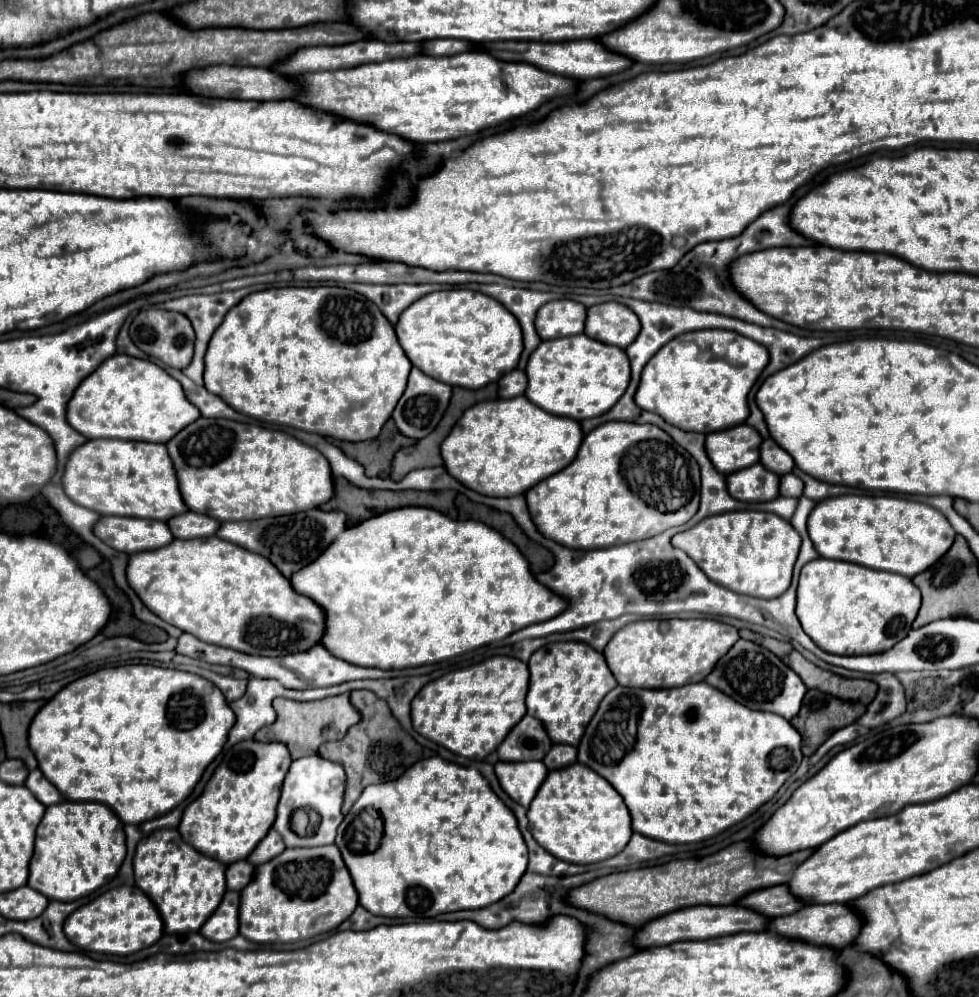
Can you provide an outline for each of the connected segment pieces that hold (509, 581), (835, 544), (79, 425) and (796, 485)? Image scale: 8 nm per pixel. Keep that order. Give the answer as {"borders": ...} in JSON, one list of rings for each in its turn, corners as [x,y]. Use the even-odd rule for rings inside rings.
{"borders":[[[[419,506],[389,510],[389,512],[383,512],[379,516],[373,516],[369,520],[353,526],[353,528],[347,528],[345,534],[341,534],[341,538],[337,538],[337,542],[333,542],[333,546],[329,546],[329,550],[325,550],[325,554],[321,558],[317,558],[309,566],[305,566],[305,570],[299,570],[297,574],[293,574],[291,584],[299,594],[309,596],[319,606],[323,606],[323,610],[327,614],[327,630],[325,630],[325,638],[321,640],[321,644],[325,648],[329,648],[329,652],[333,650],[333,654],[337,658],[343,658],[357,666],[373,666],[373,668],[383,668],[383,670],[413,668],[413,666],[435,664],[435,662],[443,662],[443,660],[461,656],[465,652],[471,652],[471,650],[491,644],[495,640],[503,640],[509,634],[513,634],[525,626],[545,622],[545,620],[561,614],[561,610],[565,610],[565,606],[569,606],[569,602],[565,602],[559,594],[553,594],[553,590],[549,590],[547,586],[541,586],[533,578],[533,574],[529,574],[529,564],[525,562],[525,556],[517,550],[517,546],[513,546],[511,542],[505,542],[505,538],[501,538],[501,534],[497,534],[497,530],[485,526],[483,522],[451,520],[449,516],[445,516],[433,508],[419,508]]],[[[835,496],[821,500],[807,520],[809,536],[823,558],[855,562],[913,578],[927,570],[949,550],[955,530],[947,518],[929,504],[895,496]]],[[[115,354],[89,374],[67,404],[69,424],[85,438],[119,438],[143,442],[169,442],[189,422],[195,422],[197,408],[185,398],[181,384],[151,360]]],[[[789,472],[789,474],[781,476],[779,494],[781,494],[781,496],[793,496],[793,498],[803,496],[803,482],[801,482],[793,472]]]]}

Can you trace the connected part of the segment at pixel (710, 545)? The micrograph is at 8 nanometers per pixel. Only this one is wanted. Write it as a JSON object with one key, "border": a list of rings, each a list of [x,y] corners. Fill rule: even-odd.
{"border":[[[739,510],[709,516],[693,528],[675,534],[671,538],[671,544],[685,550],[709,576],[709,580],[737,594],[755,598],[775,598],[781,596],[791,584],[801,536],[797,534],[797,530],[793,530],[793,526],[789,526],[787,520],[777,514]]]}

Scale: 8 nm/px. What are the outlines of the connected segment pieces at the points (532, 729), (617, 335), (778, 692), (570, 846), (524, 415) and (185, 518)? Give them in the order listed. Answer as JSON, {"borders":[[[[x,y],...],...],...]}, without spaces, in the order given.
{"borders":[[[[525,716],[501,742],[497,748],[499,760],[503,762],[527,762],[527,760],[541,760],[553,742],[543,728],[543,724],[533,718]]],[[[603,302],[587,310],[585,334],[605,344],[627,348],[637,338],[639,330],[641,322],[637,314],[625,304]]],[[[741,638],[715,664],[713,672],[705,678],[705,682],[709,686],[725,692],[727,696],[731,696],[733,700],[737,700],[739,704],[743,704],[751,710],[773,712],[773,714],[783,716],[785,720],[791,720],[793,716],[797,716],[801,700],[807,692],[801,678],[789,666],[785,666],[773,652],[769,652],[767,648],[753,644],[749,640],[741,640]]],[[[579,762],[547,774],[545,782],[541,784],[537,796],[533,798],[533,802],[529,806],[527,816],[529,816],[529,830],[531,830],[533,838],[541,846],[545,846],[545,850],[549,850],[549,854],[553,854],[565,862],[571,862],[571,864],[593,864],[593,862],[607,860],[607,858],[619,854],[627,846],[627,842],[633,834],[629,808],[625,806],[623,798],[613,790],[613,786],[609,786],[609,782],[605,782],[605,778],[601,778],[597,772],[589,770],[587,766],[583,766]]],[[[517,396],[509,400],[503,398],[485,400],[467,408],[459,418],[459,422],[453,426],[451,434],[443,440],[441,456],[445,460],[443,466],[447,468],[447,472],[459,482],[463,482],[467,488],[481,492],[485,496],[513,496],[525,494],[537,482],[569,466],[569,462],[573,462],[573,458],[577,456],[581,442],[583,430],[577,420],[549,414],[539,406],[535,406],[531,400],[527,400],[525,396]]],[[[191,510],[171,518],[167,524],[169,524],[173,536],[183,538],[183,540],[187,540],[187,538],[209,538],[209,536],[217,534],[215,530],[219,530],[219,526],[221,526],[221,522],[217,522],[215,518],[205,516],[205,514],[197,514]]]]}

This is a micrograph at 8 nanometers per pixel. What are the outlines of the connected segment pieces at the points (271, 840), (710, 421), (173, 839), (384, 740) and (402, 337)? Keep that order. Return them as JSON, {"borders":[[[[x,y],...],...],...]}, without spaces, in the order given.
{"borders":[[[[269,830],[269,834],[261,840],[261,844],[249,854],[249,862],[253,866],[259,866],[263,862],[269,862],[271,858],[275,858],[277,854],[281,854],[285,850],[285,844],[281,840],[281,836],[275,830]]],[[[697,330],[687,332],[671,342],[667,342],[645,366],[641,374],[641,384],[635,394],[637,406],[643,410],[655,412],[661,418],[665,418],[669,424],[691,430],[691,432],[717,432],[727,430],[729,426],[743,424],[749,416],[747,406],[747,394],[753,388],[755,380],[763,372],[763,368],[769,364],[769,352],[759,342],[753,342],[751,338],[745,338],[737,332],[729,330]]],[[[157,830],[137,844],[133,858],[135,884],[157,906],[165,934],[197,932],[225,894],[225,866],[183,842],[177,830]]],[[[353,690],[351,702],[357,710],[363,712],[361,722],[355,724],[343,740],[325,742],[319,746],[321,758],[341,762],[341,766],[345,768],[347,784],[345,784],[345,802],[341,808],[343,814],[351,810],[351,806],[361,796],[365,786],[397,780],[407,770],[407,766],[413,766],[423,758],[423,748],[409,734],[405,734],[405,730],[401,730],[399,722],[393,718],[389,706],[381,698],[377,698],[369,690]]],[[[441,290],[419,298],[401,314],[395,332],[413,366],[439,382],[471,390],[515,370],[523,350],[517,318],[495,298],[473,290]]]]}

